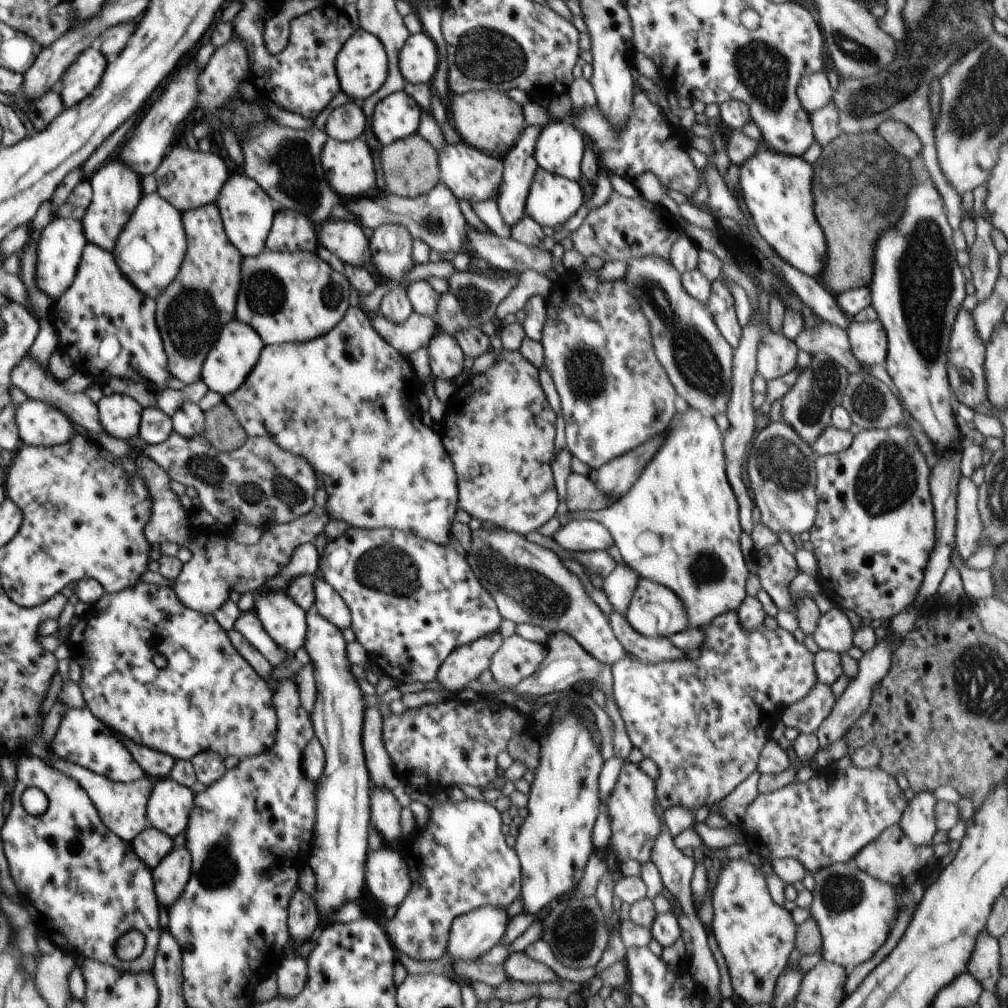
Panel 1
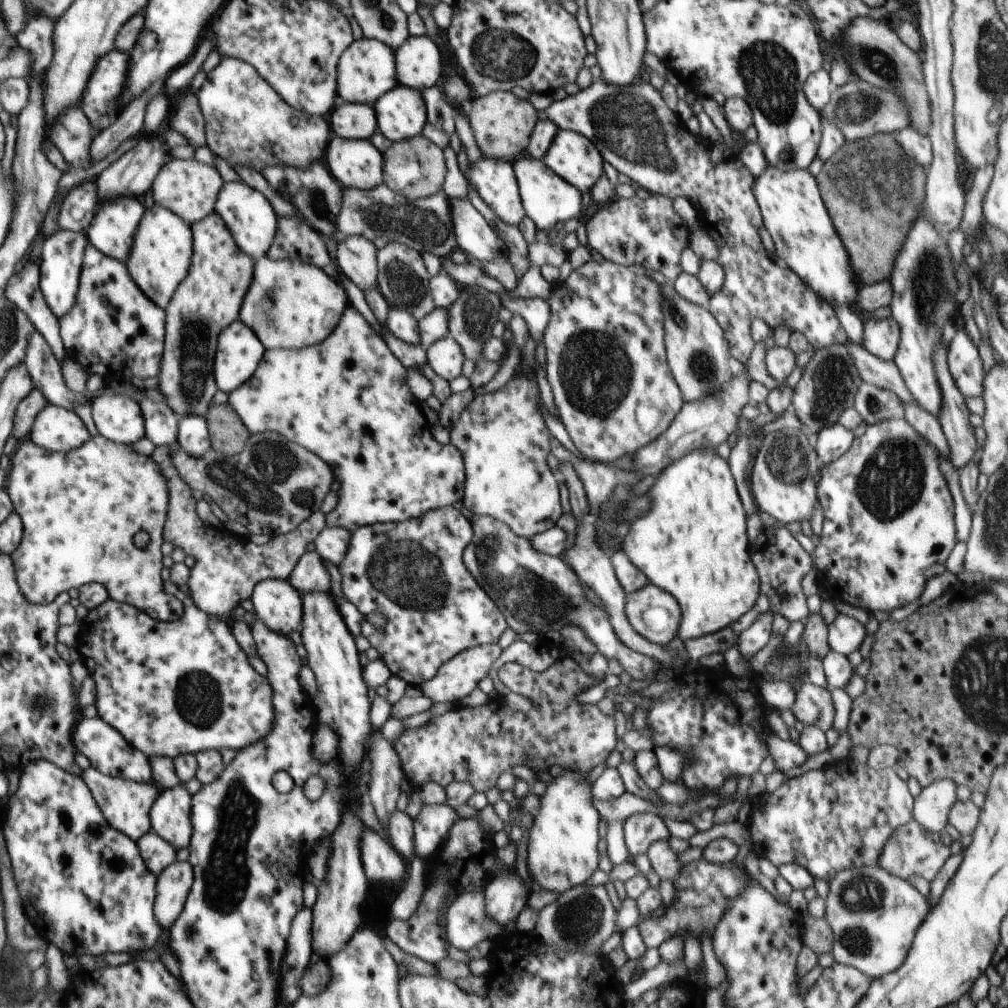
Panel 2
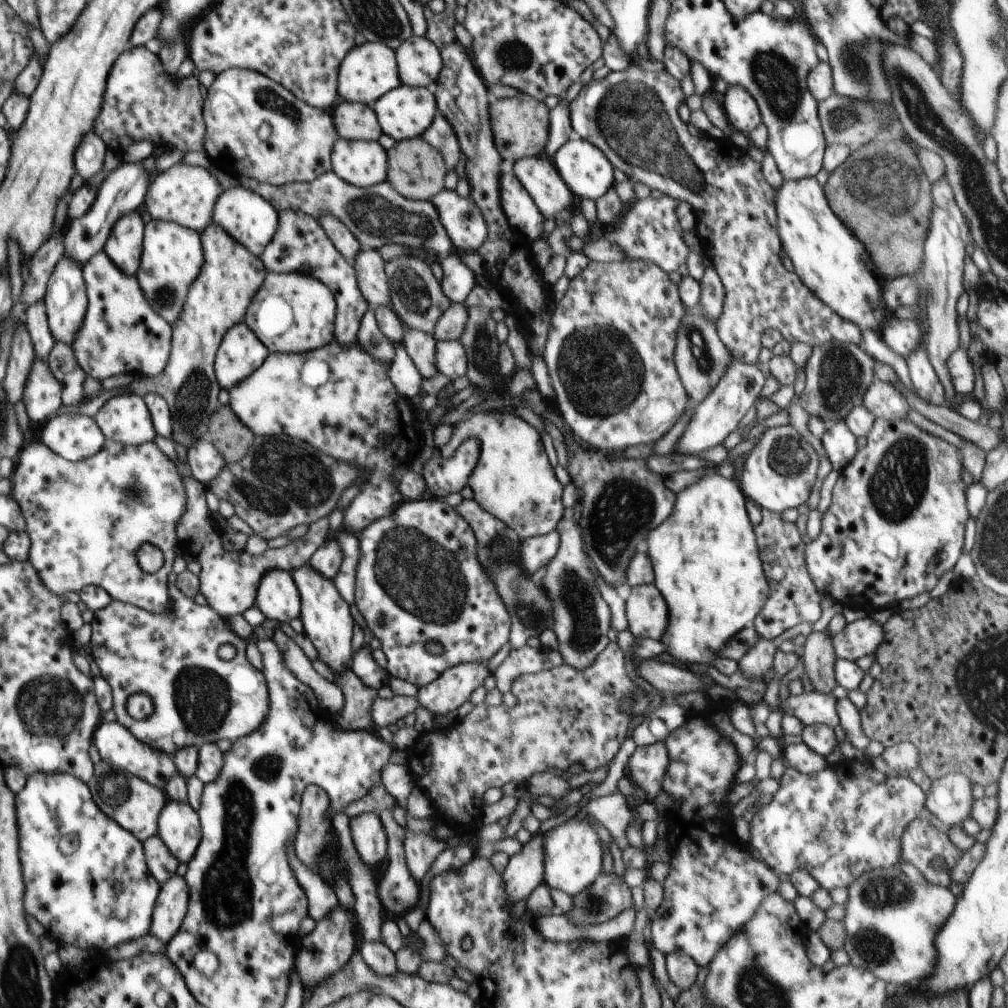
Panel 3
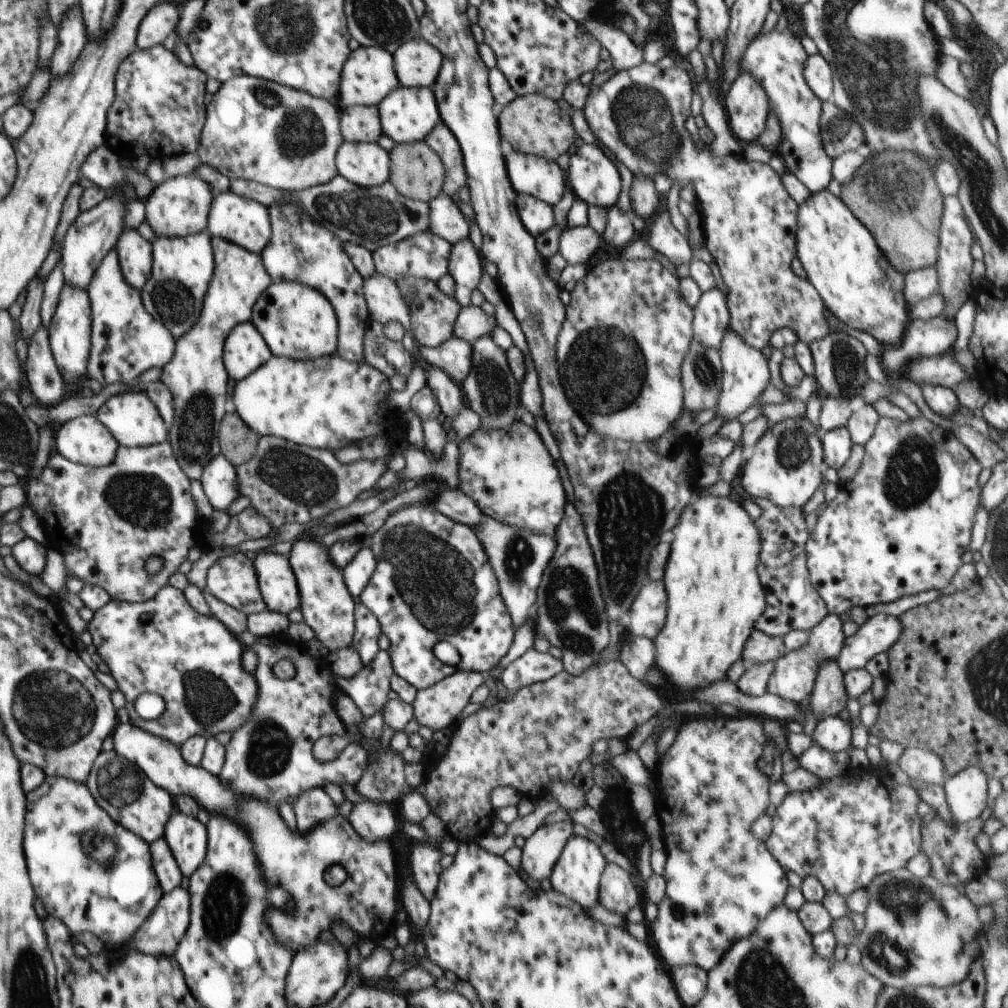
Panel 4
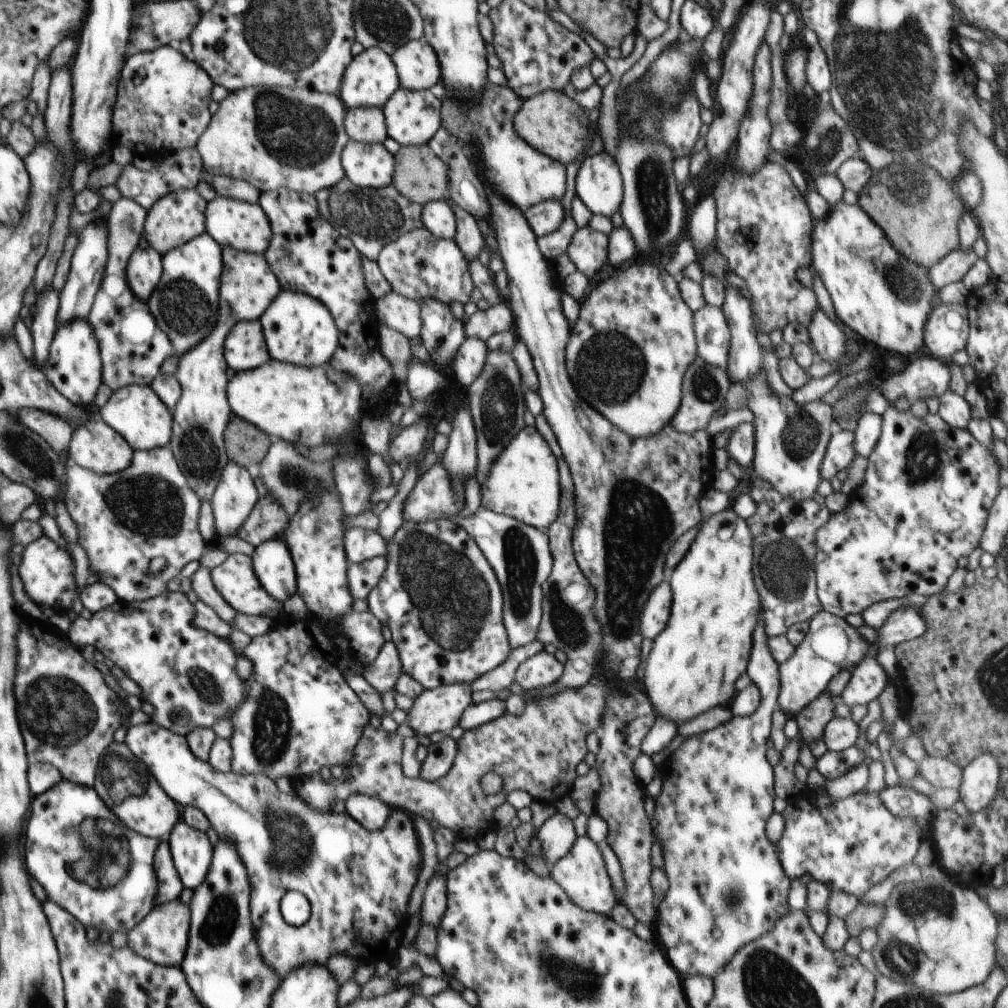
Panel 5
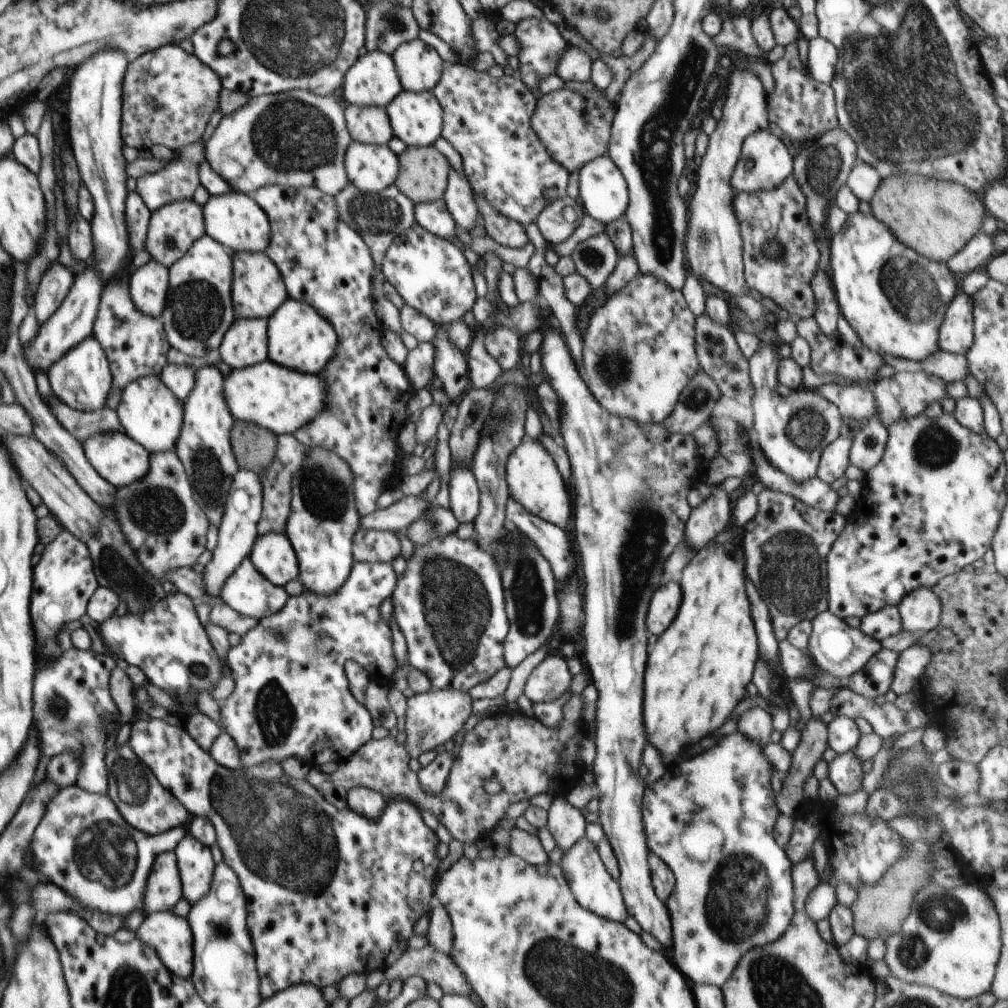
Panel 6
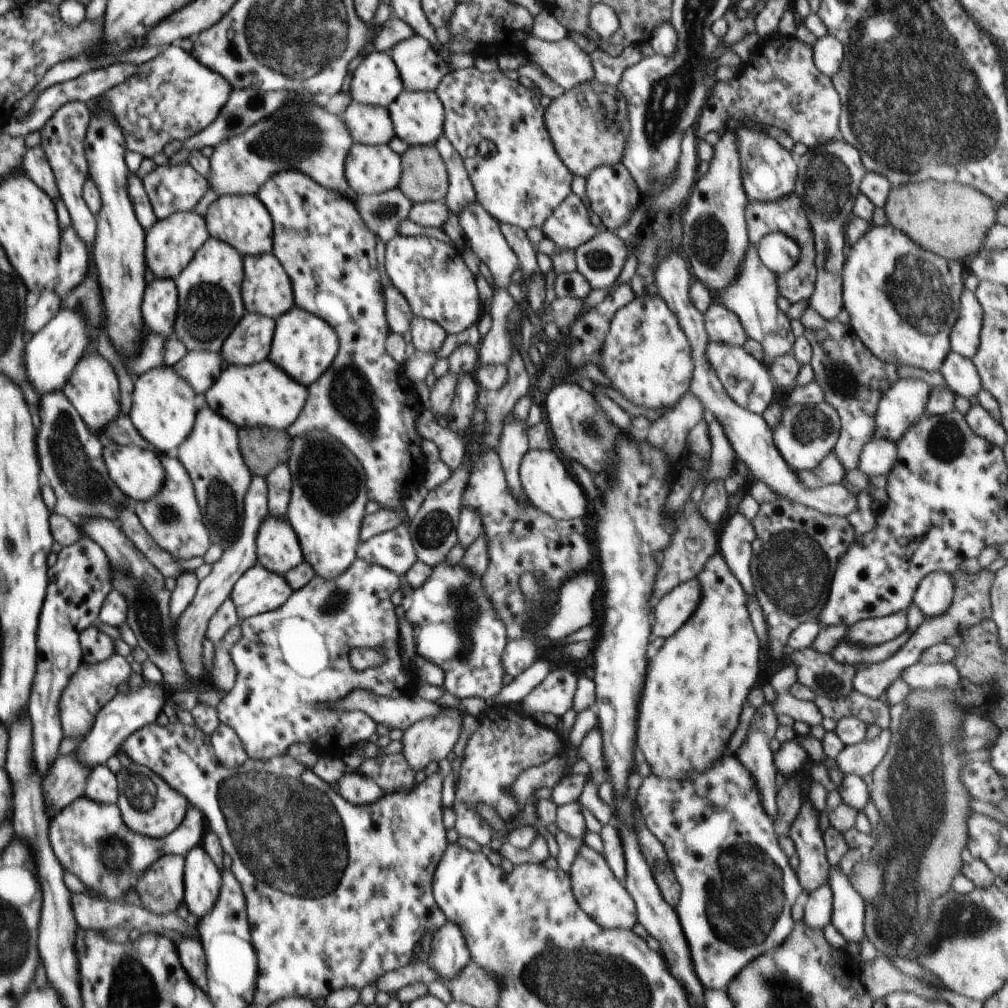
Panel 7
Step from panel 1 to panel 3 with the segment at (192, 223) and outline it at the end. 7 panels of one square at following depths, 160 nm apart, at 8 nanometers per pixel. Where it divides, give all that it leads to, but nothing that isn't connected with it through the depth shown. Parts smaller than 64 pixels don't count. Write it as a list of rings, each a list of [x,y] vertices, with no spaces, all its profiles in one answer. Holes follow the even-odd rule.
[[[212,222],[201,232],[201,243],[203,246],[204,264],[196,280],[190,285],[185,305],[175,322],[173,328],[173,339],[171,340],[171,353],[164,370],[156,376],[144,377],[140,382],[132,382],[122,387],[120,393],[130,393],[144,397],[148,393],[158,393],[168,403],[173,424],[172,440],[183,446],[187,452],[202,438],[208,438],[209,422],[211,414],[220,405],[218,393],[221,390],[215,373],[215,356],[225,337],[225,334],[235,324],[241,323],[253,296],[264,282],[266,273],[264,263],[259,256],[252,254],[242,243],[234,240],[221,226]]]

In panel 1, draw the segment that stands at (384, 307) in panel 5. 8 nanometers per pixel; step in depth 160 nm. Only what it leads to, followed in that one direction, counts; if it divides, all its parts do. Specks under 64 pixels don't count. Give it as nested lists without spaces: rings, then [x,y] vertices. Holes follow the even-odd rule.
[[[326,220],[318,234],[320,243],[342,263],[364,268],[370,263],[369,240],[355,221]]]

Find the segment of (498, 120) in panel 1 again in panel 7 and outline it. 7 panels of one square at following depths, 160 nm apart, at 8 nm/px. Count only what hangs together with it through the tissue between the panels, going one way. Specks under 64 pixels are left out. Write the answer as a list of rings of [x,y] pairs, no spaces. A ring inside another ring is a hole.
[[[594,78],[590,82],[565,90],[561,96],[552,99],[550,106],[545,110],[544,120],[562,162],[574,175],[587,178],[599,166],[622,163],[631,131],[628,113],[626,97],[618,90],[618,87],[602,84]]]

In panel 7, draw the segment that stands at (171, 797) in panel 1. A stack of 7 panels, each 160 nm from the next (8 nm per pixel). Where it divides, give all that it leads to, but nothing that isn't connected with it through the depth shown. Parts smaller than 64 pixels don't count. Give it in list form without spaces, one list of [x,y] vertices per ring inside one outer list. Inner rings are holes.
[[[195,846],[189,850],[184,857],[184,904],[187,906],[191,919],[198,920],[204,918],[215,907],[218,902],[222,886],[222,872],[210,855],[202,848]]]

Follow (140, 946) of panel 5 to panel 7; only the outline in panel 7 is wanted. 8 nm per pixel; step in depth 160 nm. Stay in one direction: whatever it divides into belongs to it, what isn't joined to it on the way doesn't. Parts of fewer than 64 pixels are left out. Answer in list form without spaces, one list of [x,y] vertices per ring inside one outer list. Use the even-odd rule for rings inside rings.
[[[196,936],[179,939],[177,946],[178,956],[184,970],[192,982],[204,992],[208,988],[207,960],[201,942]]]

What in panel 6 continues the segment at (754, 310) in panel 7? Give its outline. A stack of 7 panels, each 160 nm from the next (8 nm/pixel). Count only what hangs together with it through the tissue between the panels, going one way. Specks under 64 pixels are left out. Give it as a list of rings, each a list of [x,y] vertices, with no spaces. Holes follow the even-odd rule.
[[[776,324],[755,334],[759,338],[759,347],[749,358],[750,378],[755,392],[751,404],[754,412],[752,432],[774,468],[795,481],[804,482],[817,476],[822,451],[843,432],[843,418],[839,408],[816,390],[793,390],[788,397],[776,393],[774,388],[779,384],[778,346],[784,342],[781,342],[775,326]]]

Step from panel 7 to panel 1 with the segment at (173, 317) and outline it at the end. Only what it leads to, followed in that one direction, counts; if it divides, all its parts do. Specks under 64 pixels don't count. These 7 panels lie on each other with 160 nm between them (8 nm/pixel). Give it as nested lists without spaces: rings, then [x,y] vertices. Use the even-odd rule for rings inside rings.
[[[110,162],[92,176],[90,184],[94,188],[94,196],[81,220],[84,236],[88,243],[112,252],[122,229],[125,228],[125,224],[142,198],[141,179],[132,170],[128,170],[127,166],[122,166],[120,162]]]

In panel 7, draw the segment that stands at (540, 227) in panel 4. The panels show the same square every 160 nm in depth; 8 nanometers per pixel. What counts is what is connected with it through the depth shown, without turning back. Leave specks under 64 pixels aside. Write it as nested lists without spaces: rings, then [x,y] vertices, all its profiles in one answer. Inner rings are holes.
[[[570,193],[541,226],[543,234],[560,249],[578,248],[598,234],[587,202]]]

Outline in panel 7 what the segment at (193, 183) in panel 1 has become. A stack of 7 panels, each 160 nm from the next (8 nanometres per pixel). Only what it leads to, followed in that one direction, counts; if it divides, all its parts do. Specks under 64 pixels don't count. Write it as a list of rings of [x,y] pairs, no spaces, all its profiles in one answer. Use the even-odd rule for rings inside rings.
[[[176,211],[168,218],[157,220],[145,233],[147,267],[158,279],[174,280],[190,264],[197,250],[210,238],[205,218],[194,211]]]

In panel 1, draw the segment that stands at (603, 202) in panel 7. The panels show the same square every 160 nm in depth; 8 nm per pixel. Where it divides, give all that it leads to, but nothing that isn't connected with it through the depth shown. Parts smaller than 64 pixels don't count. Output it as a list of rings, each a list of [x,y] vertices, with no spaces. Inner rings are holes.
[[[570,121],[552,122],[543,128],[543,132],[535,147],[535,158],[539,168],[552,175],[580,181],[582,177],[581,165],[586,149],[587,139],[571,124]]]

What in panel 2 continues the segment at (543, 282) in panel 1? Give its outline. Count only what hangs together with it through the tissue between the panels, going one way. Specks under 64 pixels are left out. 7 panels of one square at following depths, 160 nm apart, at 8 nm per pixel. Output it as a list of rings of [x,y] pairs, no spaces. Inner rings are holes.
[[[472,185],[468,186],[468,200],[484,216],[484,219],[503,241],[508,252],[507,259],[516,274],[517,283],[530,268],[528,260],[528,242],[518,227],[506,224],[494,214],[494,211],[484,202]]]

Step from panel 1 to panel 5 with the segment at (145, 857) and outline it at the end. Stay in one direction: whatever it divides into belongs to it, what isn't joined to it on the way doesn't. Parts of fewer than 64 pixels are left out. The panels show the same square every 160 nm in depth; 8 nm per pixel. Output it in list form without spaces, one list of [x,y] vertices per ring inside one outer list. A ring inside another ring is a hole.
[[[160,841],[153,858],[153,865],[158,881],[155,904],[161,905],[178,899],[184,887],[173,863],[168,841]]]

